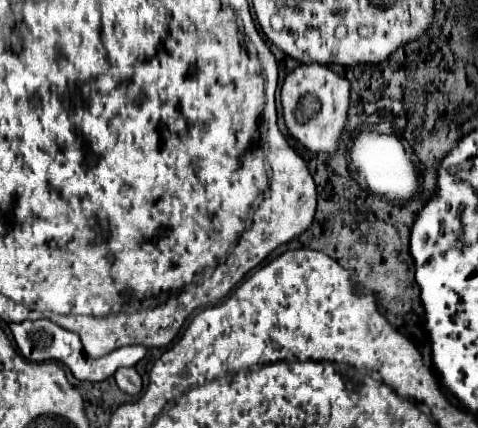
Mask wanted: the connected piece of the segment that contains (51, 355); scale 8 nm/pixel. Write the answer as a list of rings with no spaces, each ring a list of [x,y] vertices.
[[[36,319],[36,321],[22,321],[22,323],[10,323],[10,329],[12,329],[12,335],[14,335],[14,341],[20,349],[20,353],[26,357],[26,359],[32,359],[32,361],[46,361],[46,359],[58,359],[62,363],[66,363],[74,377],[80,379],[80,381],[102,381],[106,377],[110,377],[118,367],[132,367],[136,365],[144,355],[146,355],[146,349],[144,345],[128,345],[128,347],[120,347],[100,359],[92,359],[84,353],[84,347],[82,347],[82,341],[76,333],[68,331],[68,329],[62,329],[60,325],[52,323],[50,319]]]

